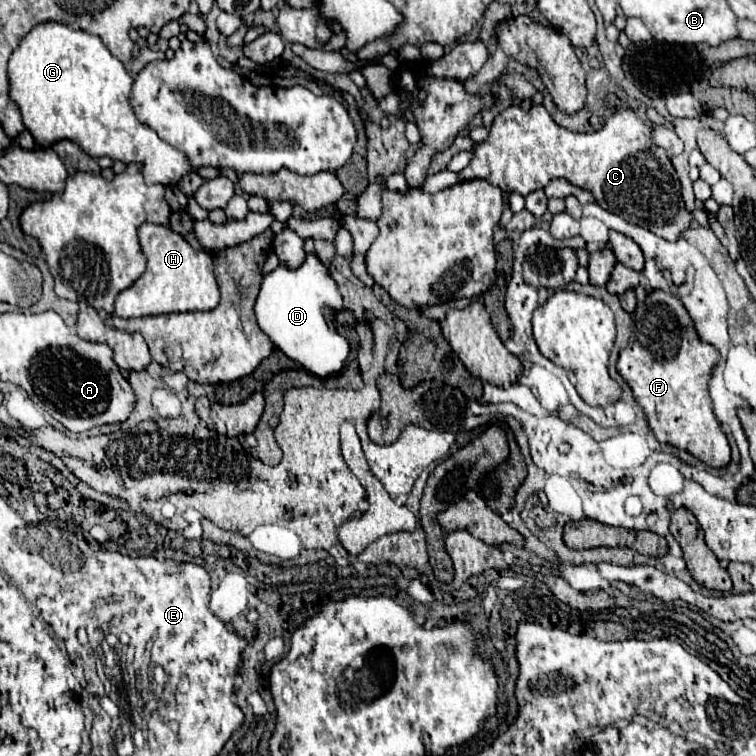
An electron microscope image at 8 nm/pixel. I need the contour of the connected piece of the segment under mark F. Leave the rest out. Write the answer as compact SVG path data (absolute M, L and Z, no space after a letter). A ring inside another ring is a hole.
M653 291L643 303L637 305L633 313L633 333L627 349L619 353L617 371L633 389L635 401L643 407L649 427L653 429L659 443L667 443L689 451L693 457L701 459L709 467L727 467L731 463L731 449L721 423L713 413L713 403L709 397L711 371L719 365L721 355L717 347L703 343L695 331L693 319L689 317L683 303L665 291Z

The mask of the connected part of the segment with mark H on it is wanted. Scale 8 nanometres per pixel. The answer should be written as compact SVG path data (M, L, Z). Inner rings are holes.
M143 223L139 227L139 241L143 255L147 257L147 271L137 279L133 287L117 295L117 317L127 319L177 311L209 311L219 305L219 289L213 277L211 253L193 249L179 233L155 223Z

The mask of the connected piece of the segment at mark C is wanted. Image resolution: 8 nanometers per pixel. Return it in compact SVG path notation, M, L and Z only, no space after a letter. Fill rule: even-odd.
M533 105L531 109L523 107L507 107L501 111L491 125L489 139L473 147L475 159L459 173L459 179L487 179L491 185L507 189L511 193L521 193L523 197L529 195L535 189L543 189L551 179L567 179L571 185L577 185L581 189L587 189L595 195L595 201L603 205L603 209L611 213L619 213L625 221L631 221L635 225L643 225L651 233L675 241L685 229L689 229L689 223L693 215L685 209L685 203L681 199L681 187L677 173L671 165L671 159L667 157L663 147L657 147L651 141L651 125L637 117L633 109L619 109L615 111L603 125L603 129L595 133L573 133L563 127L559 127L543 105Z

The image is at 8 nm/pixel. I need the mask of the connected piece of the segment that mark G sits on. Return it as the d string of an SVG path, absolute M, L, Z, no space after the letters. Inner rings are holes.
M43 23L31 29L31 33L21 41L17 51L9 59L9 83L11 83L11 99L21 107L23 123L35 137L39 147L51 147L55 141L71 139L75 141L87 155L91 157L111 157L123 163L143 163L143 175L147 183L173 185L191 169L183 153L175 147L167 145L157 133L141 123L133 107L129 103L133 77L127 73L123 63L103 45L97 35L69 29L61 23Z

